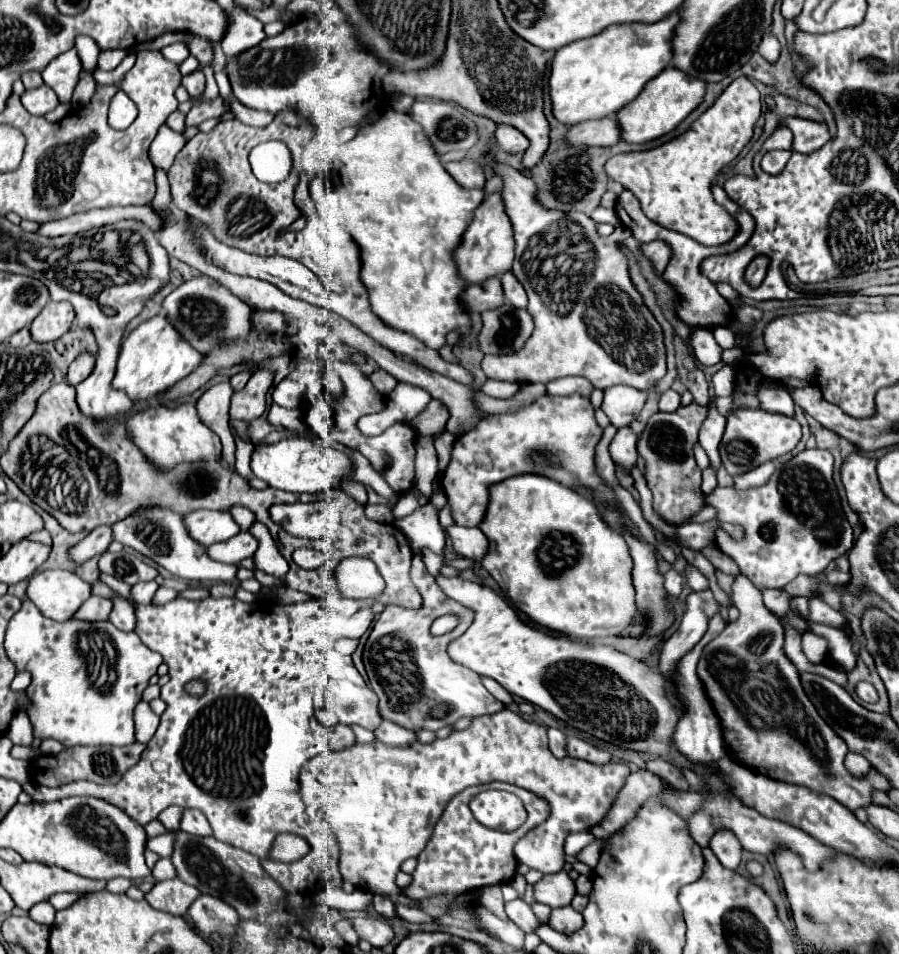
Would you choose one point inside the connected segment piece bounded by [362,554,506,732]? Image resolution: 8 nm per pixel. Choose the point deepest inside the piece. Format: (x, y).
(420, 687)

